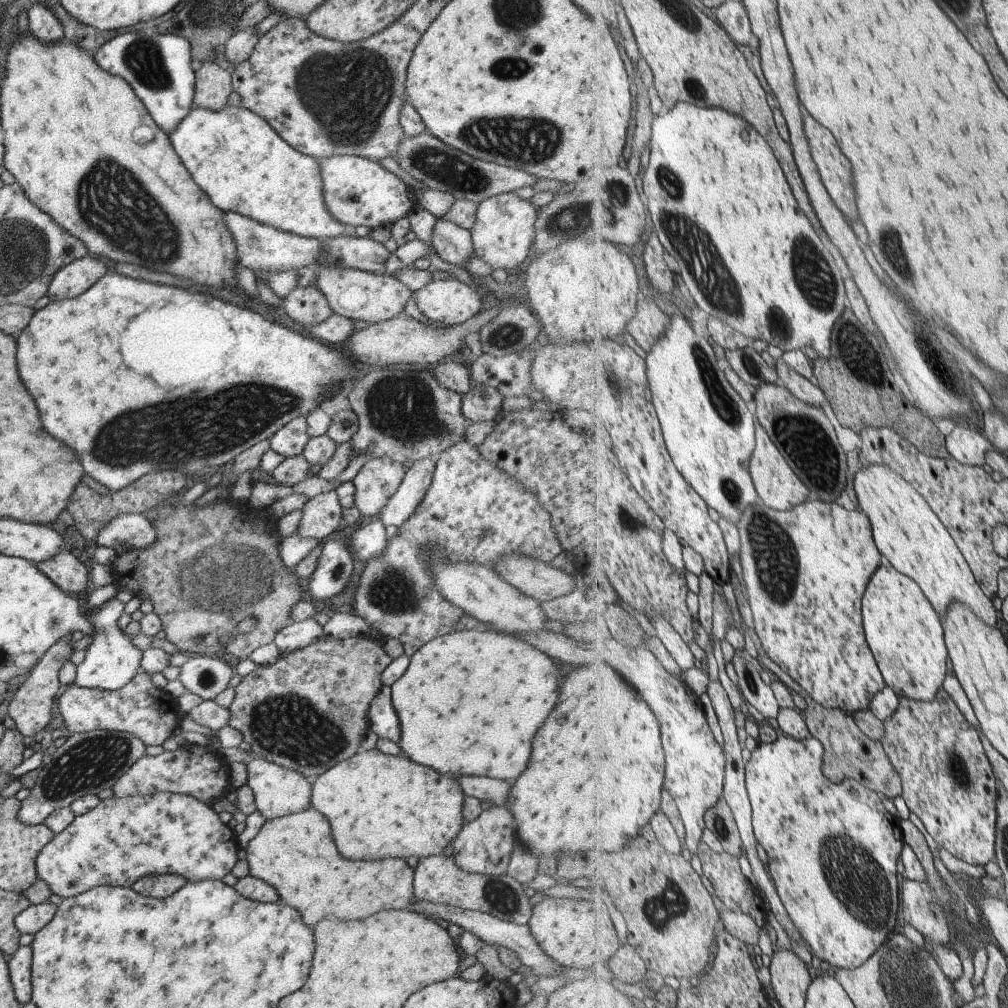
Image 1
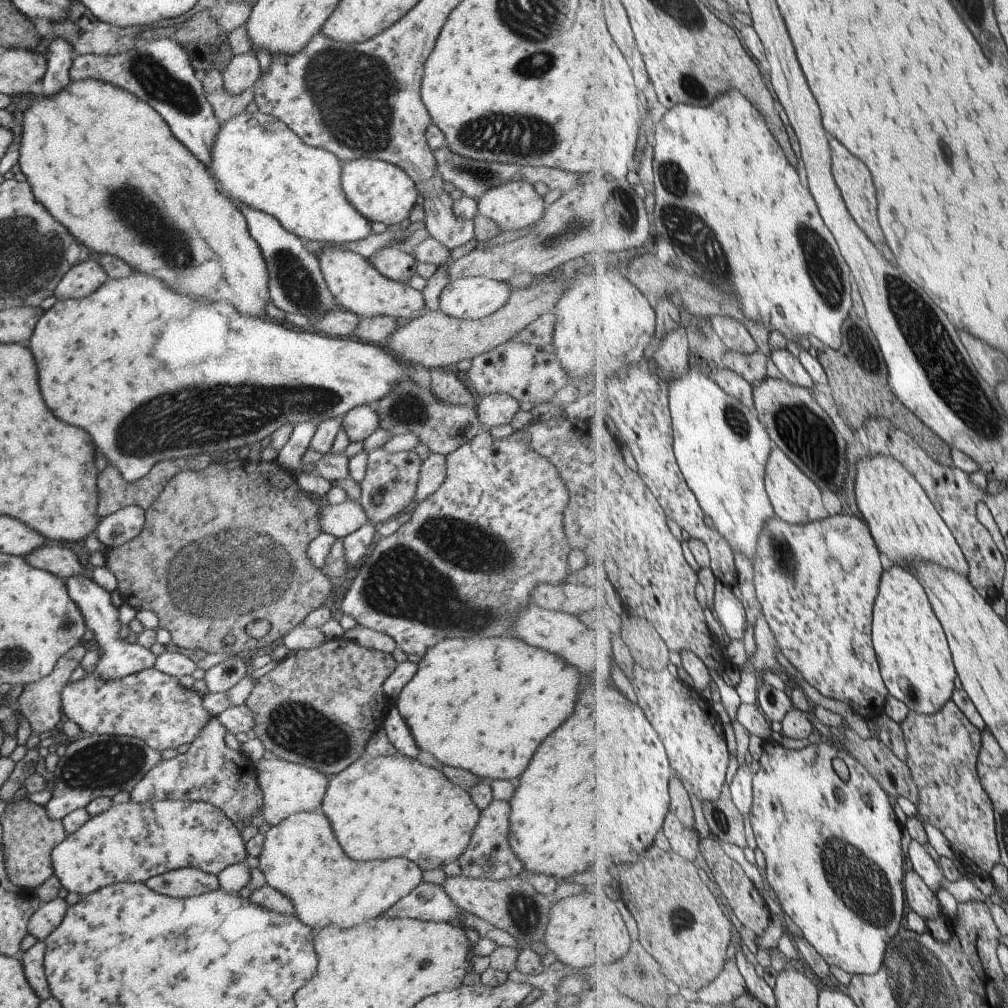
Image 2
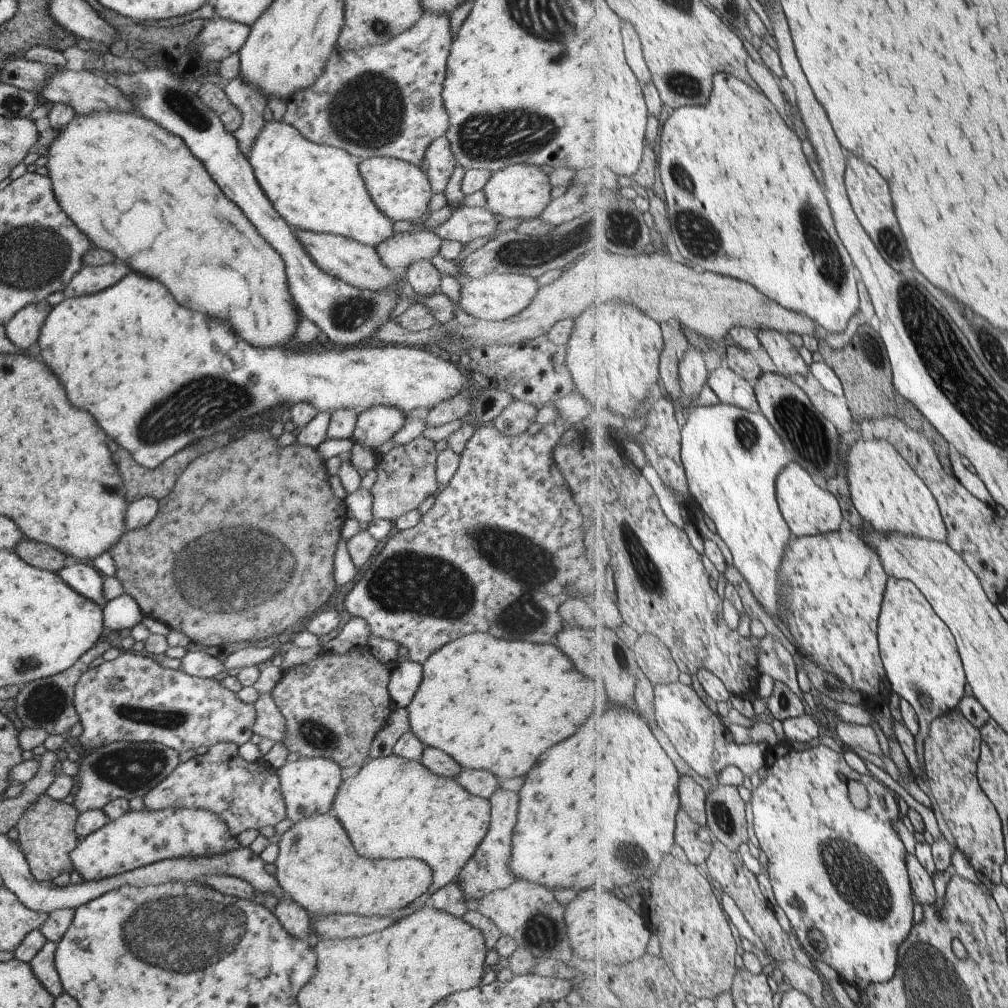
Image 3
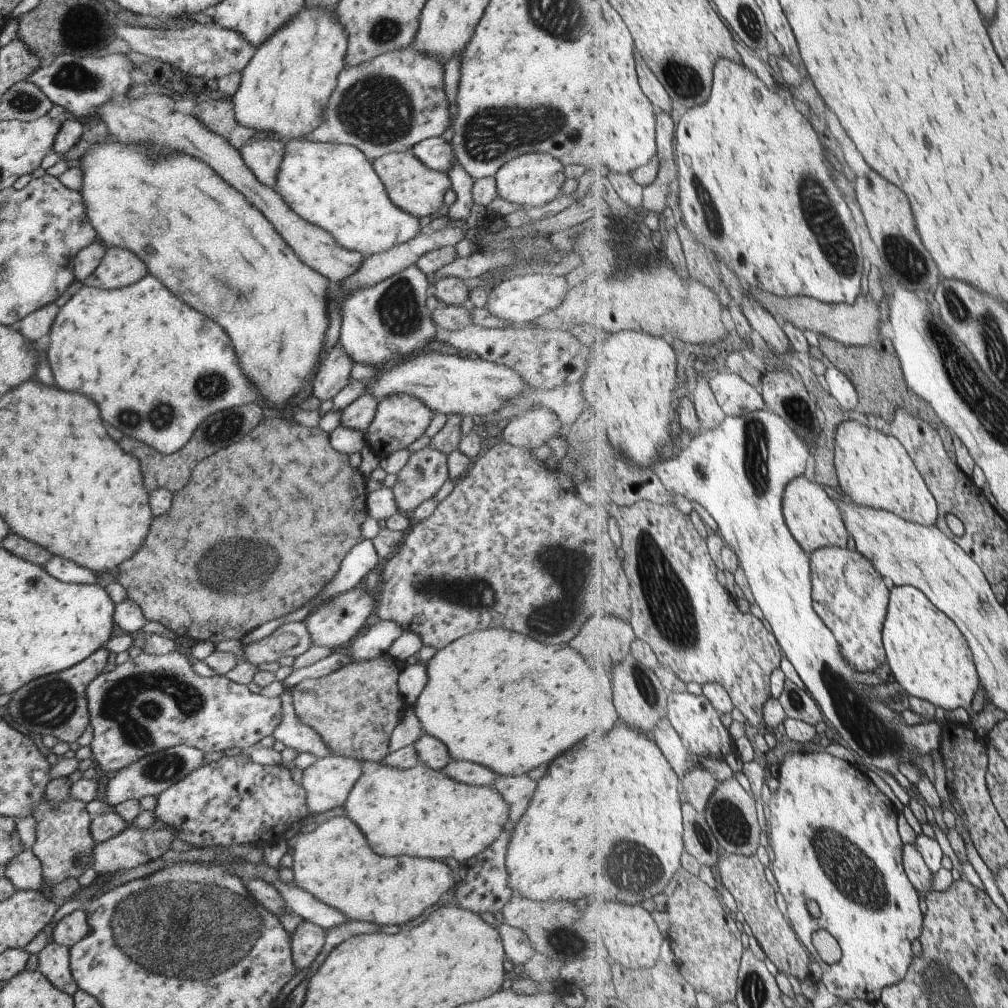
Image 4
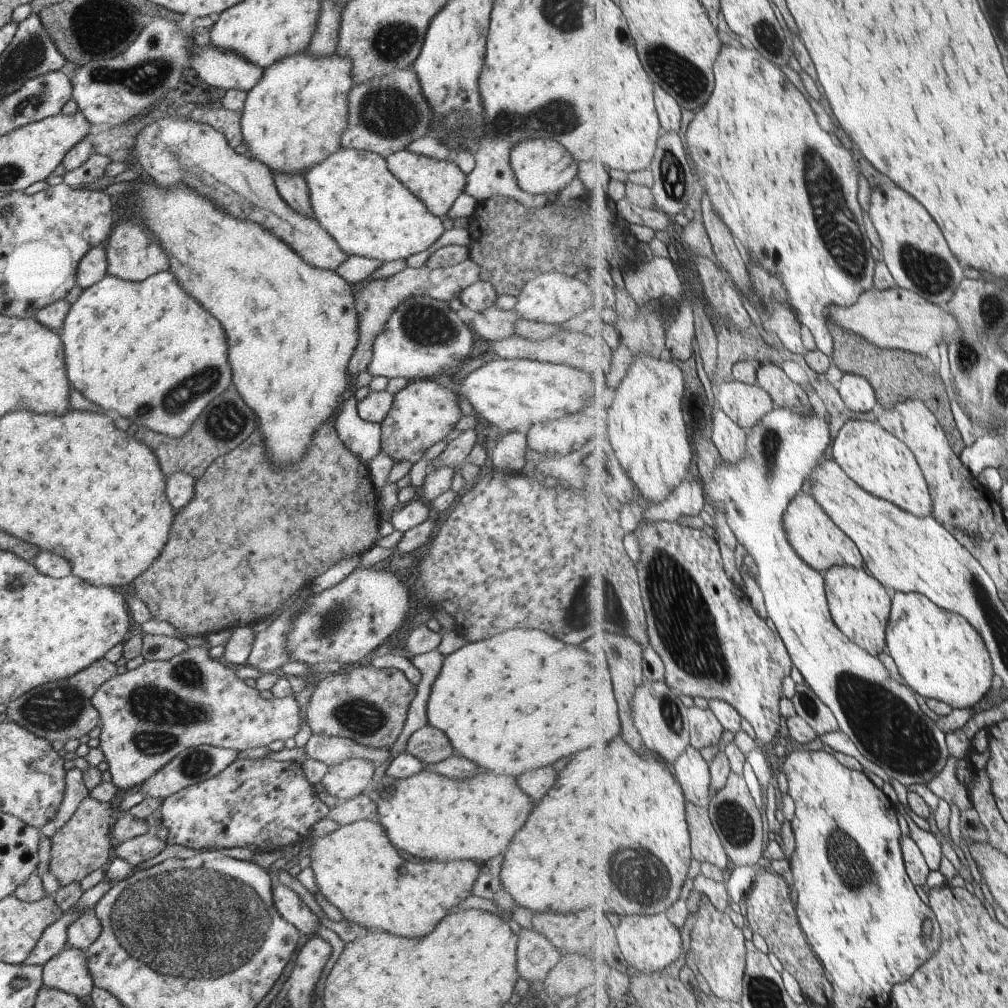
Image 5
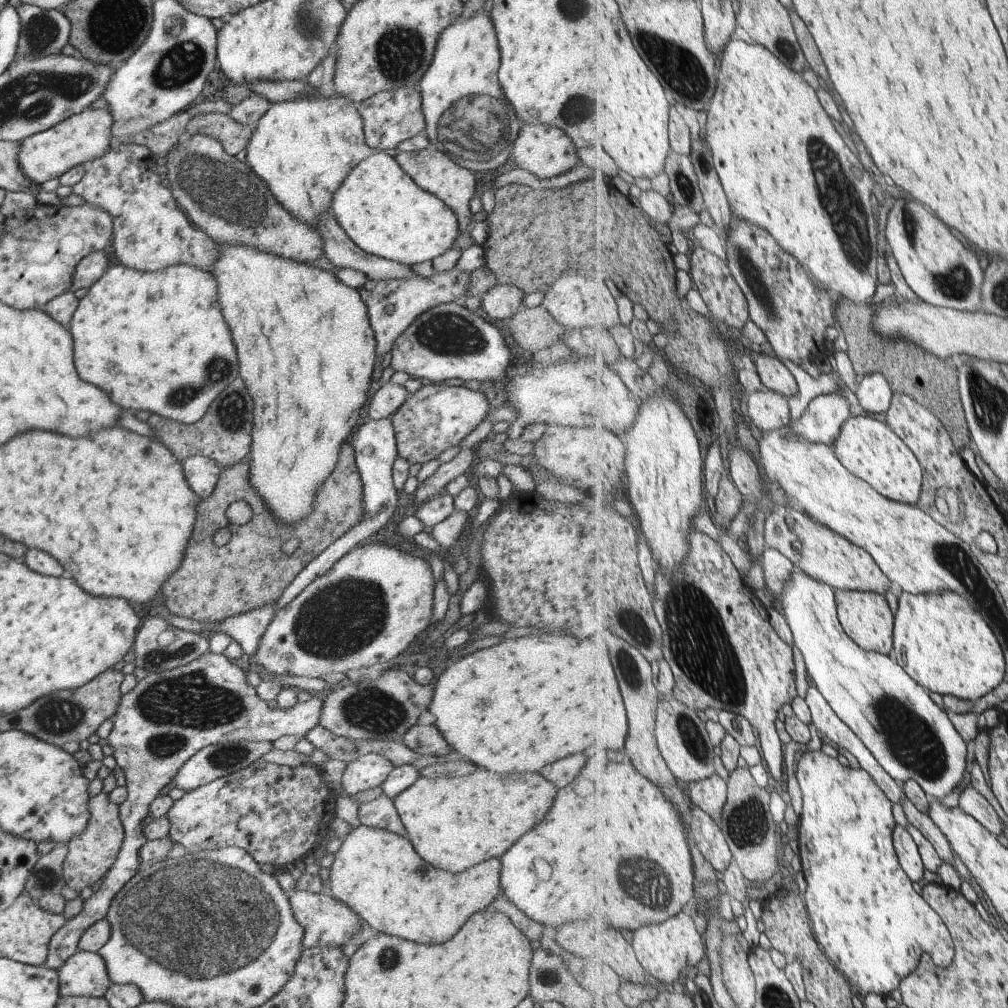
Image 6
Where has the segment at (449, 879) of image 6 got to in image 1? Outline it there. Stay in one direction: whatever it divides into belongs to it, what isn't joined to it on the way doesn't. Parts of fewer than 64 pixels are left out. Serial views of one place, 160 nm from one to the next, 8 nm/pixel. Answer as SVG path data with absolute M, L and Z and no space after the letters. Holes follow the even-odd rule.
M305 810L283 817L265 820L257 834L245 847L245 860L249 875L263 880L275 888L279 898L301 914L303 924L313 926L325 916L335 916L337 920L361 920L375 912L396 909L409 910L413 906L412 868L401 858L385 858L381 862L351 862L337 854L331 840L327 820L315 810Z

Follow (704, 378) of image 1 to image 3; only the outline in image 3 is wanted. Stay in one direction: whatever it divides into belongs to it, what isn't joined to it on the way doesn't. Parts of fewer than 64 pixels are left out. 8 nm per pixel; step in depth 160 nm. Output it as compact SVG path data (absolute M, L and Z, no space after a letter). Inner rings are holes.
M719 402L715 406L696 406L686 411L690 413L685 417L681 429L681 460L685 466L689 495L713 522L723 542L727 543L733 556L733 565L747 583L754 599L767 615L783 623L781 618L786 612L786 604L782 571L793 534L780 509L776 482L784 468L794 462L788 445L761 410L753 412Z

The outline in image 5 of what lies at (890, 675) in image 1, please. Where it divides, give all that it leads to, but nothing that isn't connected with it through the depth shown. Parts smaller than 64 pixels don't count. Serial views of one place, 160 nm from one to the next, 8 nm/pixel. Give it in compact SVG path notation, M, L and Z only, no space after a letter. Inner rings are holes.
M895 592L892 598L892 614L888 622L887 644L887 652L896 663L903 680L922 697L935 698L950 704L953 708L974 708L989 694L989 690L991 690L993 676L995 676L996 672L994 671L992 654L990 653L988 644L985 642L984 636L981 636L981 633L961 613L941 608L928 596L922 595L921 593Z

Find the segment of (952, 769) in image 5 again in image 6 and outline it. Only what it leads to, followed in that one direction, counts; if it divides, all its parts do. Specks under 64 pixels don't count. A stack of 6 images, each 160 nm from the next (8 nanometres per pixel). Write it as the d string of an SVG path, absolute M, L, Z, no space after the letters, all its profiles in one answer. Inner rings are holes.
M970 784L961 786L959 792L959 807L966 813L972 814L985 828L988 828L993 834L1004 836L1006 831L1003 820L999 818L997 810L989 804L989 800L979 794Z

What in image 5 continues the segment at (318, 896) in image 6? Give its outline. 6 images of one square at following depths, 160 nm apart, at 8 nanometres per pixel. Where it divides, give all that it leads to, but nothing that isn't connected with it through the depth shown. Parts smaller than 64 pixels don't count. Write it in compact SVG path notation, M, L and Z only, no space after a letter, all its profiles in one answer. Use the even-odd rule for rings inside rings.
M273 882L272 903L280 917L291 923L301 935L310 936L310 938L316 936L315 932L321 926L319 918L309 910L301 899L298 899L295 892Z

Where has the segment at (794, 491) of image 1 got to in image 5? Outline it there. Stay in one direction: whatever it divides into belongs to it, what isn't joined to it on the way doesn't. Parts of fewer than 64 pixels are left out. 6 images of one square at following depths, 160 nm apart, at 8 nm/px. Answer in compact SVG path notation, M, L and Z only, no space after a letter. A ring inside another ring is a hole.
M799 493L787 507L782 521L795 552L819 572L825 573L833 567L842 567L845 564L858 569L866 567L864 556L857 543L831 520L828 512L824 511L811 493Z

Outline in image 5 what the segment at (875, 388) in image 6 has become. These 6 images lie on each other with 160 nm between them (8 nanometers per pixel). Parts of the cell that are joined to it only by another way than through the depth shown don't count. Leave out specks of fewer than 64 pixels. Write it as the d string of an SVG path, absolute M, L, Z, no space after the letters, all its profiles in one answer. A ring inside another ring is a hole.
M845 374L836 385L845 406L855 412L871 412L877 406L877 391L863 376Z

